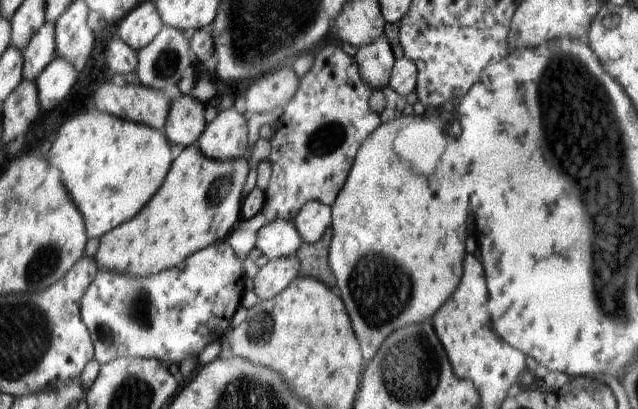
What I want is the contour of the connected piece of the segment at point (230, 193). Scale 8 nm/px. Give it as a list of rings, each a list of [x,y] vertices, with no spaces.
[[[196,144],[176,150],[174,168],[170,168],[170,180],[162,184],[162,192],[158,192],[158,196],[154,196],[154,200],[150,200],[150,204],[146,204],[146,208],[142,208],[138,216],[134,216],[134,220],[128,220],[126,224],[122,224],[122,228],[114,228],[110,236],[101,236],[95,256],[97,267],[116,274],[146,278],[151,274],[179,267],[195,252],[216,242],[220,243],[220,240],[224,241],[226,234],[230,234],[230,230],[240,218],[240,196],[243,194],[242,188],[248,172],[250,172],[250,164],[247,158],[212,160],[206,158]]]

